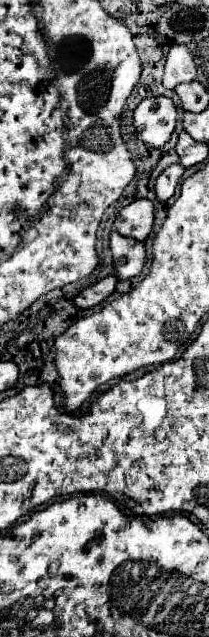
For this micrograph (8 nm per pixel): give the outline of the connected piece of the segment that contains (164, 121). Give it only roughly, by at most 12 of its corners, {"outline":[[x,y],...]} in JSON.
{"outline":[[144,98],[134,110],[136,136],[162,148],[176,126],[170,98]]}

